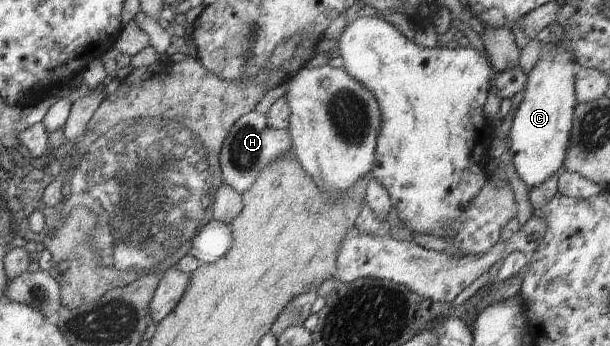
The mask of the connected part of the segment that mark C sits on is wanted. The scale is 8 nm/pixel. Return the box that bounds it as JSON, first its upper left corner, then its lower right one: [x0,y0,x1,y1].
[509,41,578,188]

